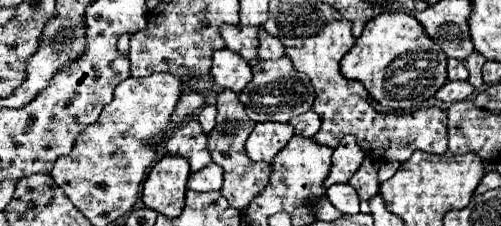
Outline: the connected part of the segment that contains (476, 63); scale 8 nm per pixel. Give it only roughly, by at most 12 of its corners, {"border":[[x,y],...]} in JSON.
{"border":[[477,52],[463,60],[469,70],[469,84],[483,88],[481,68],[485,58]]}

